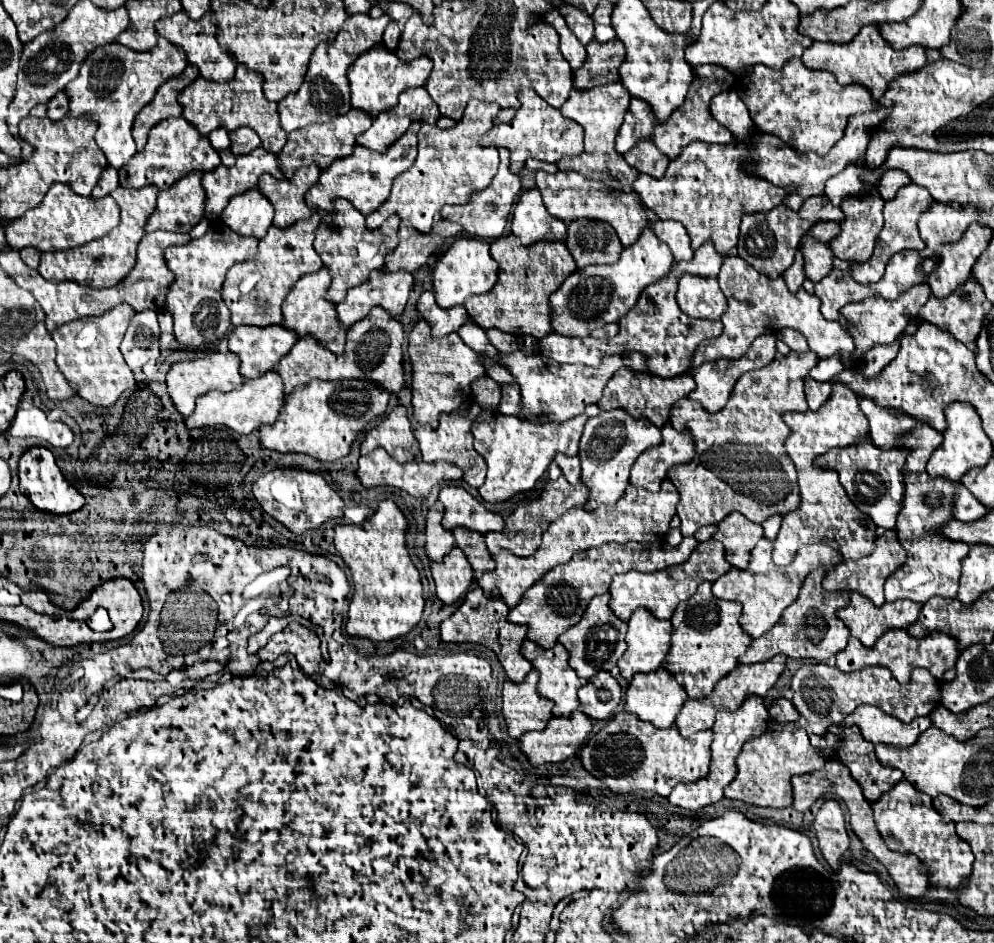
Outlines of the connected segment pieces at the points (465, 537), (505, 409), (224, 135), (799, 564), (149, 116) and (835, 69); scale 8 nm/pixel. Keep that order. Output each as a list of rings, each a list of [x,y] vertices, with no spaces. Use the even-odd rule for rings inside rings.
[[[455,527],[453,537],[457,537],[457,547],[463,549],[475,573],[487,573],[495,569],[495,561],[485,545],[485,535],[467,527]]]
[[[501,385],[503,387],[503,399],[499,405],[499,411],[505,415],[517,415],[521,411],[521,395],[517,393],[517,385]]]
[[[215,129],[213,133],[209,133],[209,141],[215,149],[229,149],[231,147],[231,139],[229,139],[227,129]]]
[[[763,537],[755,549],[751,551],[751,561],[747,569],[737,569],[731,567],[725,575],[721,575],[713,583],[713,593],[719,599],[729,599],[729,601],[739,601],[743,605],[743,615],[741,615],[741,625],[745,625],[745,631],[753,637],[759,637],[767,633],[781,617],[781,613],[797,599],[799,589],[805,581],[805,577],[817,569],[819,565],[837,565],[841,563],[841,557],[837,557],[837,551],[831,549],[829,545],[815,543],[815,547],[805,547],[795,555],[795,561],[787,567],[777,567],[771,561],[771,551],[773,551],[773,539]]]
[[[187,65],[185,71],[181,75],[169,77],[155,93],[153,101],[141,109],[141,113],[137,115],[137,121],[133,125],[133,139],[137,143],[137,149],[141,151],[147,143],[147,135],[151,131],[151,127],[155,127],[159,121],[167,119],[167,117],[175,117],[183,113],[183,107],[177,101],[177,95],[181,93],[181,89],[185,89],[195,77],[199,75],[199,69],[195,65]]]
[[[867,25],[867,27],[861,29],[861,33],[853,41],[849,41],[845,45],[833,45],[833,43],[819,43],[819,41],[815,41],[809,49],[805,49],[803,63],[809,69],[825,69],[825,71],[831,71],[841,85],[851,85],[851,83],[865,85],[867,89],[871,89],[873,99],[879,101],[881,95],[887,91],[889,83],[899,73],[917,71],[917,69],[921,69],[921,65],[927,63],[925,47],[921,49],[919,45],[913,45],[909,49],[895,51],[895,53],[897,53],[897,59],[895,59],[895,65],[893,65],[891,63],[891,55],[893,55],[891,45],[881,37],[877,25]]]

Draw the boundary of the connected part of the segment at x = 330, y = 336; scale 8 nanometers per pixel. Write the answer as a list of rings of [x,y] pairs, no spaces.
[[[327,267],[319,269],[317,273],[309,273],[309,275],[301,277],[301,281],[297,281],[297,285],[293,285],[289,297],[285,299],[285,305],[283,305],[283,325],[287,329],[295,329],[301,337],[303,335],[315,335],[321,343],[325,343],[325,347],[329,351],[343,353],[347,329],[337,319],[335,303],[325,299],[325,291],[329,289],[329,285],[331,285],[331,275],[329,275]]]

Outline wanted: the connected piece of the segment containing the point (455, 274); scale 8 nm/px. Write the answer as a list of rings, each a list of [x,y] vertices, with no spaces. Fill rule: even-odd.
[[[459,237],[449,247],[449,251],[435,265],[433,275],[433,291],[437,295],[437,303],[445,309],[463,305],[463,301],[473,293],[487,293],[497,281],[497,261],[489,253],[489,243],[473,237]]]

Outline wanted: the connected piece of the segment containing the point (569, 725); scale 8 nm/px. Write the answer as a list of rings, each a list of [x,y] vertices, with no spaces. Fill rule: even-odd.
[[[573,711],[569,717],[551,717],[543,731],[521,735],[521,749],[533,765],[565,761],[583,747],[591,727],[591,719],[581,711]]]

